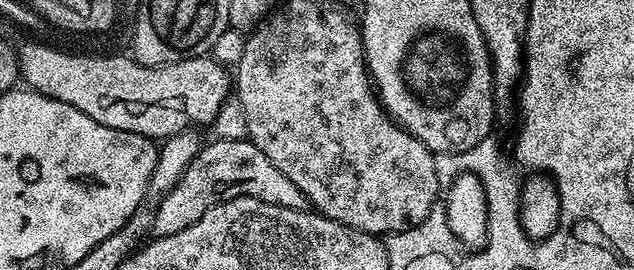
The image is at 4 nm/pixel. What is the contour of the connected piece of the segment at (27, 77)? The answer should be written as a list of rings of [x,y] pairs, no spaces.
[[[29,42],[19,50],[19,74],[28,89],[71,104],[71,108],[79,108],[79,112],[91,116],[91,120],[99,120],[99,124],[107,124],[107,128],[135,132],[154,140],[164,140],[180,130],[208,127],[231,97],[230,71],[212,56],[188,58],[166,66],[145,66],[129,56],[104,58],[101,54],[68,54],[53,46]]]

